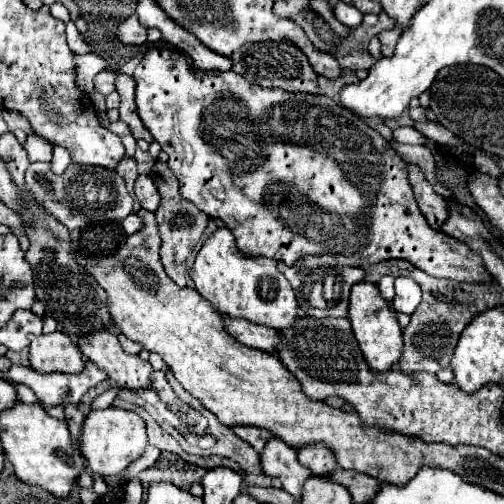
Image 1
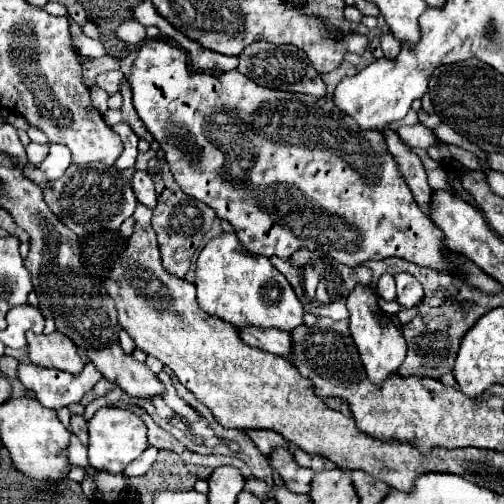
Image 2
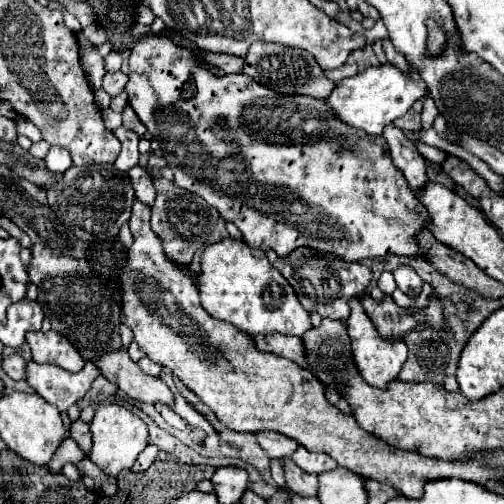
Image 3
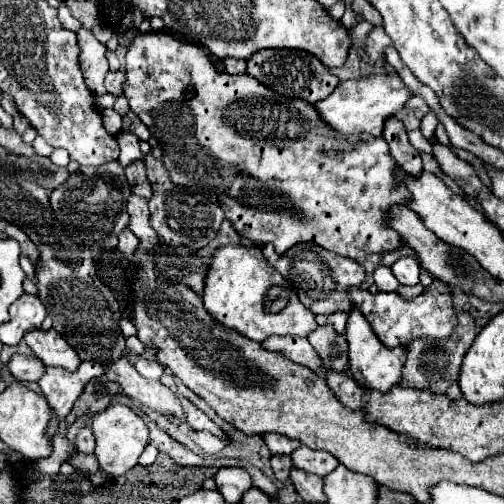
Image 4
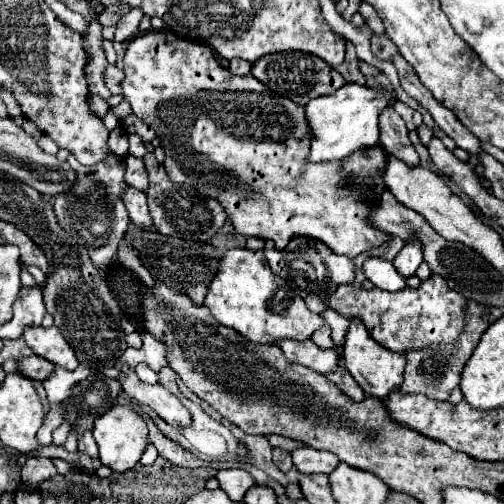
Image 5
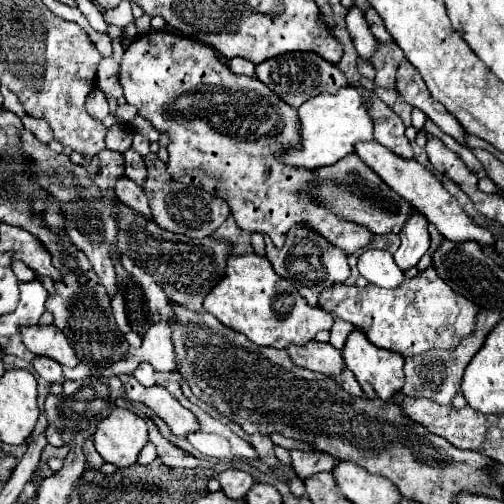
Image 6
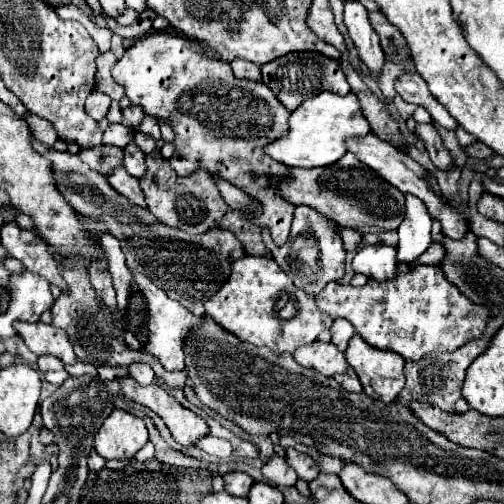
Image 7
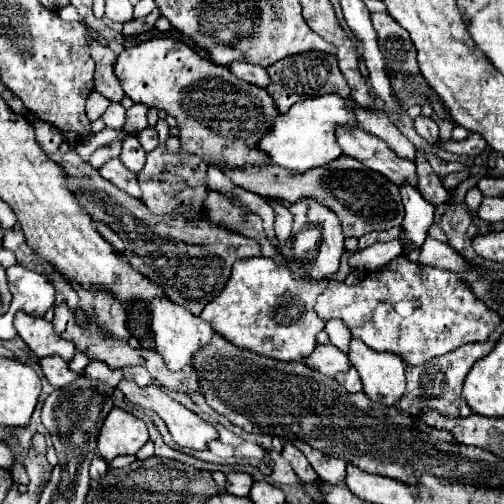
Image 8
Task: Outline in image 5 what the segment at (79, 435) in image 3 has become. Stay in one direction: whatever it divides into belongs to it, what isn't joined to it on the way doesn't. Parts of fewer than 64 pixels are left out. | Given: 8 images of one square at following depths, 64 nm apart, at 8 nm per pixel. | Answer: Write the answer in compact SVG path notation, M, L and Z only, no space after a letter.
M90 430L80 436L80 440L78 440L78 452L88 454L88 456L92 456L92 458L98 458L98 446L96 446Z

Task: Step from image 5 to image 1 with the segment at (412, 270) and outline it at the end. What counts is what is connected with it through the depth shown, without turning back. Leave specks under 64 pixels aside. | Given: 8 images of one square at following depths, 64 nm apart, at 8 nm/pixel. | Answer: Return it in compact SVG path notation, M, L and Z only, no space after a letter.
M396 278L396 296L392 300L392 308L402 314L412 314L420 304L422 292L420 286L410 278Z

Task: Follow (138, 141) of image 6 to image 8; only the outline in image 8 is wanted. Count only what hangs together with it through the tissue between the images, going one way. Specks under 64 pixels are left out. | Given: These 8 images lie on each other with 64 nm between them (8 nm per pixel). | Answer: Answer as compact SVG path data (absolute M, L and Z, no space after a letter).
M144 128L144 130L138 134L138 142L142 144L142 148L144 148L146 152L150 152L152 148L158 146L158 134L156 134L156 130L154 130L154 128Z

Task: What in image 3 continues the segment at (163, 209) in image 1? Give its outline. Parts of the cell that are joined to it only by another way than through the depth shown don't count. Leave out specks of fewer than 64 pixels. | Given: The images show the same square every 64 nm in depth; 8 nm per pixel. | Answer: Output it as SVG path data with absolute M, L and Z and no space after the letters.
M160 176L160 182L156 182L154 186L156 186L156 204L152 206L152 230L162 240L164 254L172 264L190 264L194 252L198 248L204 248L206 238L216 228L220 214L200 196L190 194L184 188L178 188L170 178Z

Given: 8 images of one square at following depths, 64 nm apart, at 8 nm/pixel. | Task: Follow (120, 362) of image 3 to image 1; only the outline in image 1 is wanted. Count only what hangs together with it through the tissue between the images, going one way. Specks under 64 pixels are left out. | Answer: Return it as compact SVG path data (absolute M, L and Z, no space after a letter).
M102 328L100 332L92 332L80 338L78 346L88 360L108 372L116 386L138 390L150 384L152 366L140 356L126 354L118 342L118 336L110 328Z

